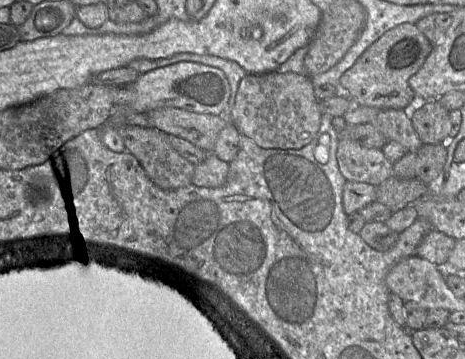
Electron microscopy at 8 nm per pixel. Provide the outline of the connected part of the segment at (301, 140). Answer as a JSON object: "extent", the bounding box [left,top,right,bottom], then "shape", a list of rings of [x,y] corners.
{"extent":[231,71,321,149],"shape":[[[279,71],[264,74],[247,73],[237,90],[231,122],[241,134],[262,148],[300,149],[317,135],[321,115],[310,76]]]}

